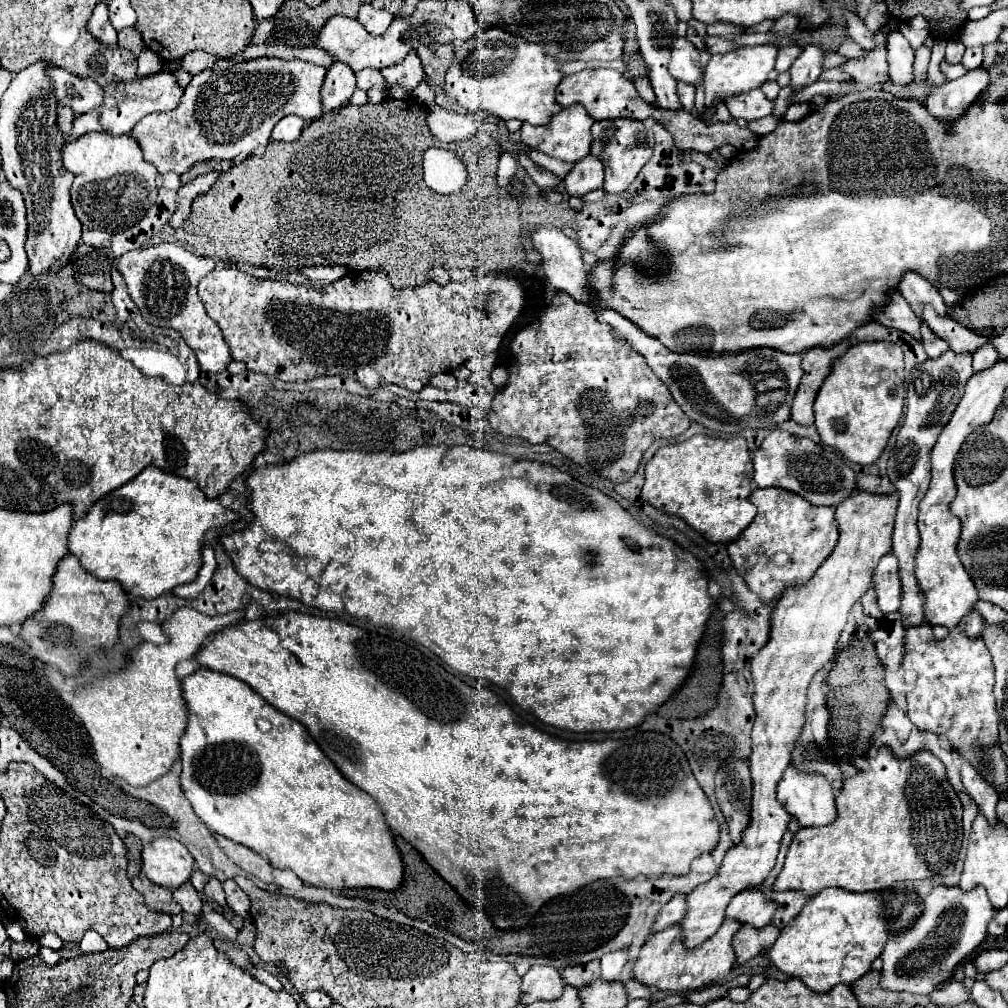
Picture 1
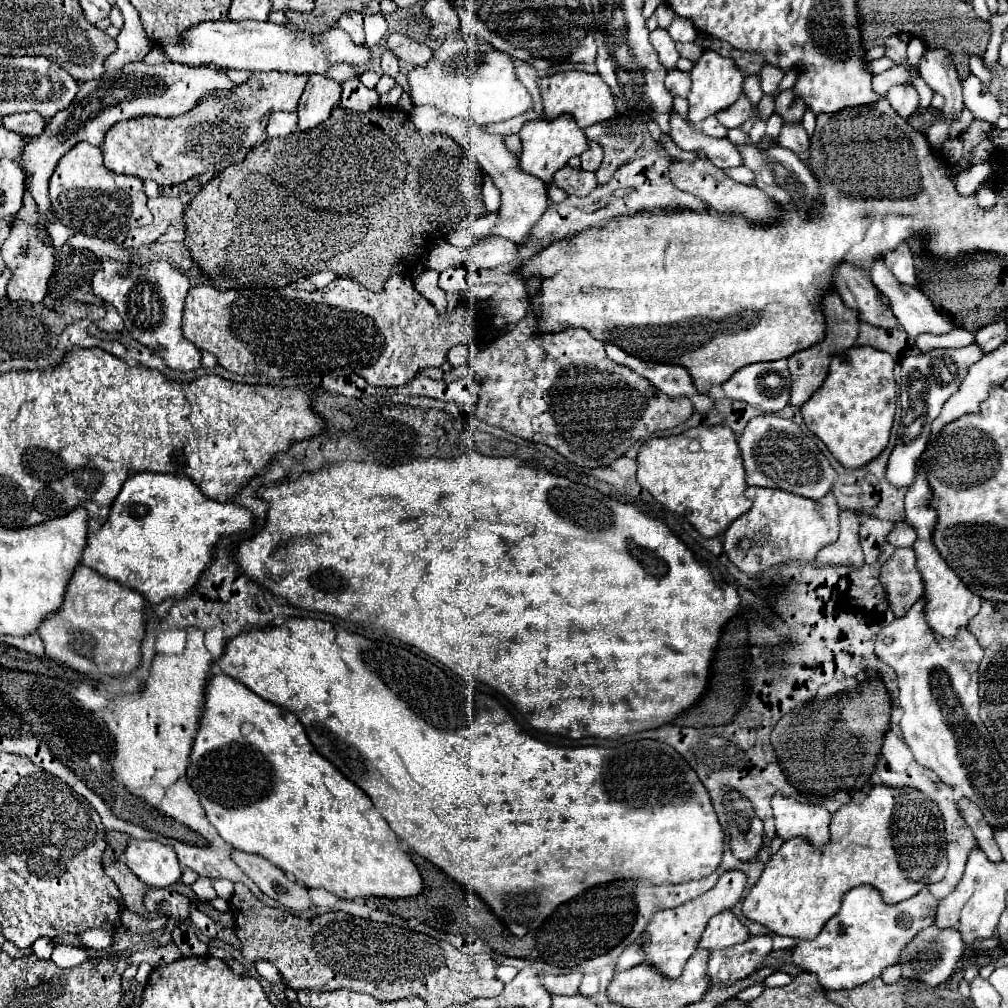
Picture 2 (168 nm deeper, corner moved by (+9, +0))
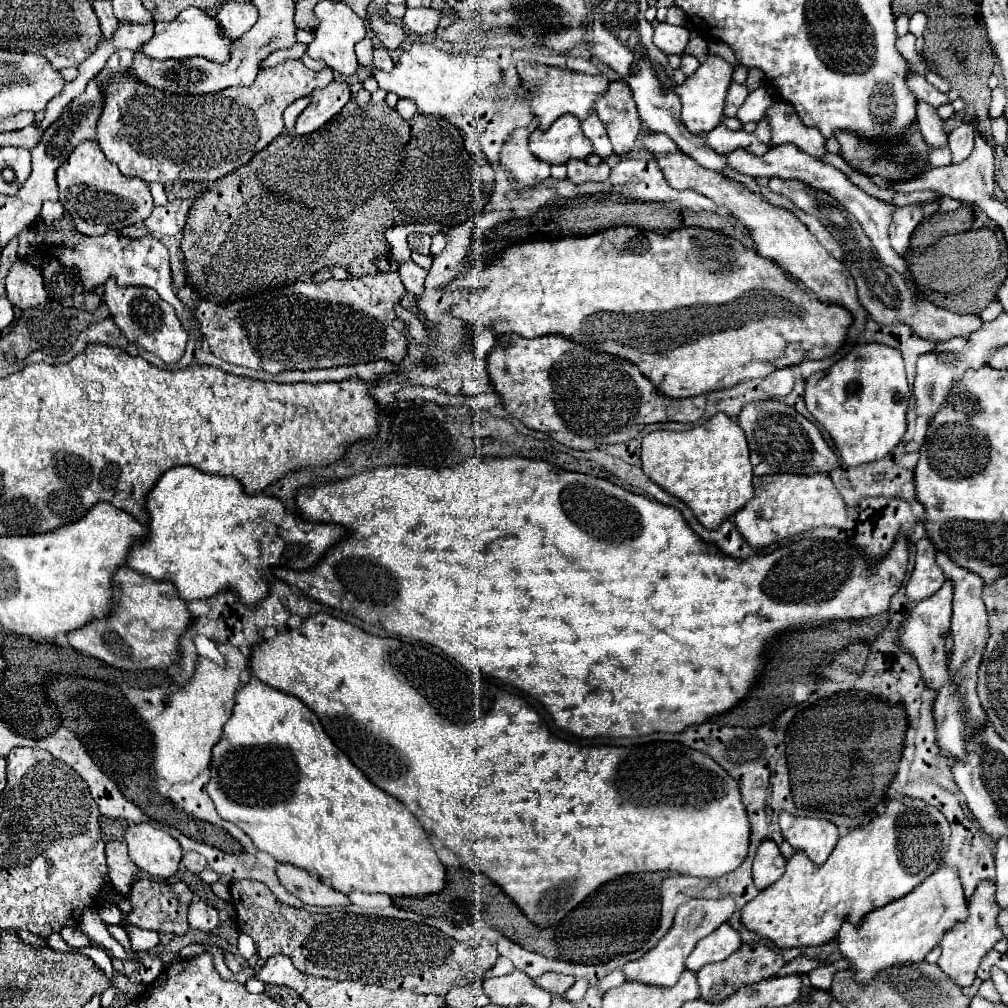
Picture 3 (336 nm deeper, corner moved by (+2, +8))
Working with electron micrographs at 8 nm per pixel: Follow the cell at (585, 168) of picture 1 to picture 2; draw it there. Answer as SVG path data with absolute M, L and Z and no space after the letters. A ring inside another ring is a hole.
M588 141L588 151L580 155L584 171L596 171L602 163L602 147L596 141Z

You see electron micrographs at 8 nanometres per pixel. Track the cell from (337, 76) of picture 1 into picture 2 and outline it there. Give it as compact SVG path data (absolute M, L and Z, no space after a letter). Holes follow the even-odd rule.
M310 75L310 81L300 97L298 105L298 129L308 131L324 123L332 109L340 105L340 83L328 79L326 75Z

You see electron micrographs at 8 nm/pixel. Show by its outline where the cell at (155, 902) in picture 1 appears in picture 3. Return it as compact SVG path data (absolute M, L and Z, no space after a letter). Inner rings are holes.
M109 841L107 847L107 867L109 867L109 879L113 887L121 895L129 895L135 875L139 873L139 867L129 859L125 841Z

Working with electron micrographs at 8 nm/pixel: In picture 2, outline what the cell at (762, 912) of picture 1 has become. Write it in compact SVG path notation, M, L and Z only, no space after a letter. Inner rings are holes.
M724 911L708 921L708 927L698 941L700 949L726 949L738 945L748 939L748 929L732 915L732 911Z

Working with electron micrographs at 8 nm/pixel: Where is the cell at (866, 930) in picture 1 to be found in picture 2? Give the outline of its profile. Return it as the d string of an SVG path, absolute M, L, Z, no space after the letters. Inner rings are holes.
M856 887L844 895L842 907L836 917L832 917L816 939L800 941L798 947L792 949L792 961L802 967L808 973L814 973L824 989L854 989L858 985L864 985L866 981L872 981L884 973L886 967L896 965L900 961L902 949L926 927L934 925L938 909L938 899L928 891L922 889L916 897L910 897L896 905L886 905L876 889L872 887Z

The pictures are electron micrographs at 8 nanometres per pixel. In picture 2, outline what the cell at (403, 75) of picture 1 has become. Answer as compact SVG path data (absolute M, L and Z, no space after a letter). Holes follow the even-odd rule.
M386 51L382 57L380 57L380 67L382 67L382 73L390 75L390 77L396 77L398 75L398 57L390 51Z

